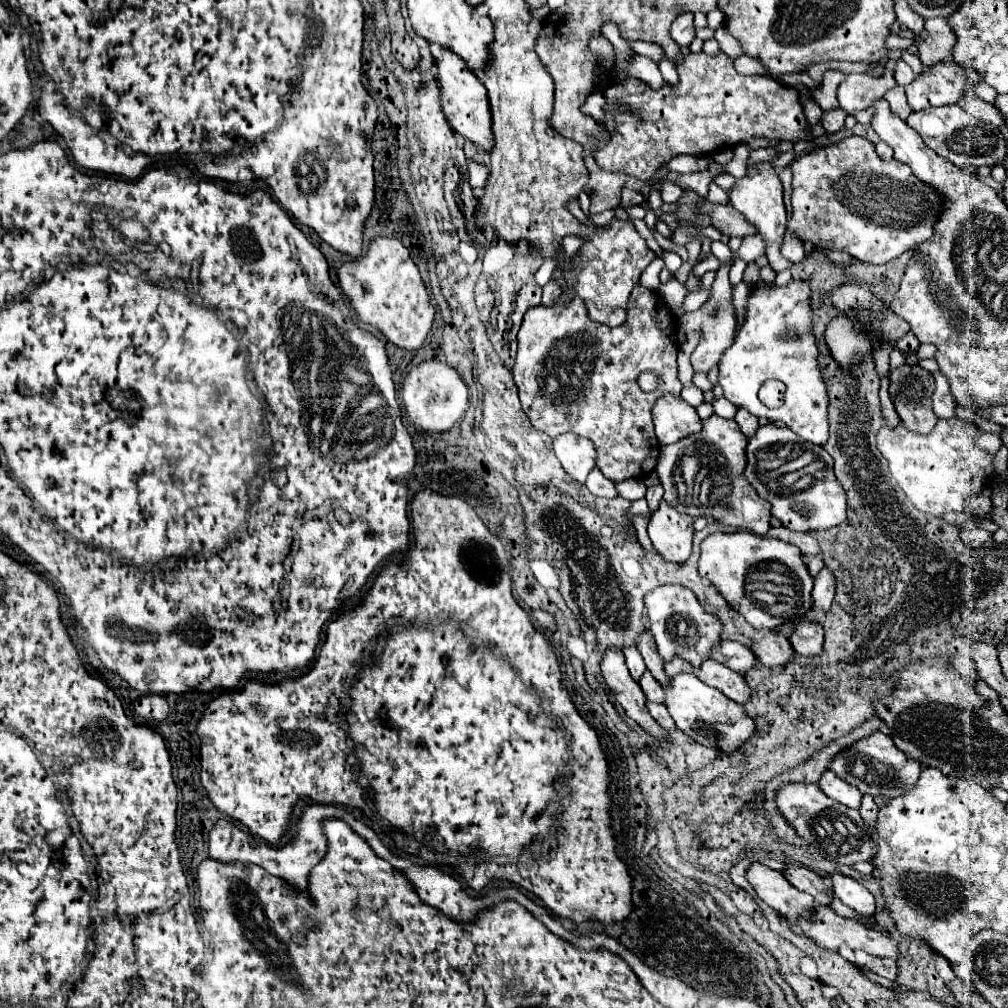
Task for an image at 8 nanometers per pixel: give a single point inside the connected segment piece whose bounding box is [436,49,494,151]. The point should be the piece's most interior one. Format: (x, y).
(464, 101)

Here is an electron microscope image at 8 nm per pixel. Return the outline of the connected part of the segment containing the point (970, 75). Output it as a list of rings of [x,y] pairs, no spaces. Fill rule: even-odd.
[[[952,61],[938,63],[906,87],[908,105],[912,111],[954,105],[974,81],[982,81],[982,77],[974,71],[958,69],[958,65],[954,65]]]

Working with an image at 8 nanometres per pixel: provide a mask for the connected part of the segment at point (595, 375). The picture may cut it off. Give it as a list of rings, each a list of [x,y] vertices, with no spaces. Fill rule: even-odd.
[[[636,285],[630,297],[628,319],[620,327],[608,327],[588,317],[584,301],[574,289],[562,291],[552,307],[538,305],[526,311],[522,327],[518,331],[518,355],[512,367],[514,383],[520,391],[520,401],[530,423],[550,435],[552,439],[562,433],[574,433],[590,439],[596,445],[598,469],[614,483],[624,479],[648,477],[660,453],[660,443],[654,435],[650,409],[662,393],[680,395],[682,383],[678,381],[678,343],[676,343],[676,317],[666,307],[656,291]],[[642,371],[654,371],[658,375],[658,387],[650,393],[638,387],[638,375]]]

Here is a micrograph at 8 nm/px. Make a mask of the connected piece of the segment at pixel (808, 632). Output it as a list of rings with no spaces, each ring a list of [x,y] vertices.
[[[796,623],[796,629],[790,635],[790,643],[798,655],[816,657],[822,653],[824,629],[820,623]]]

